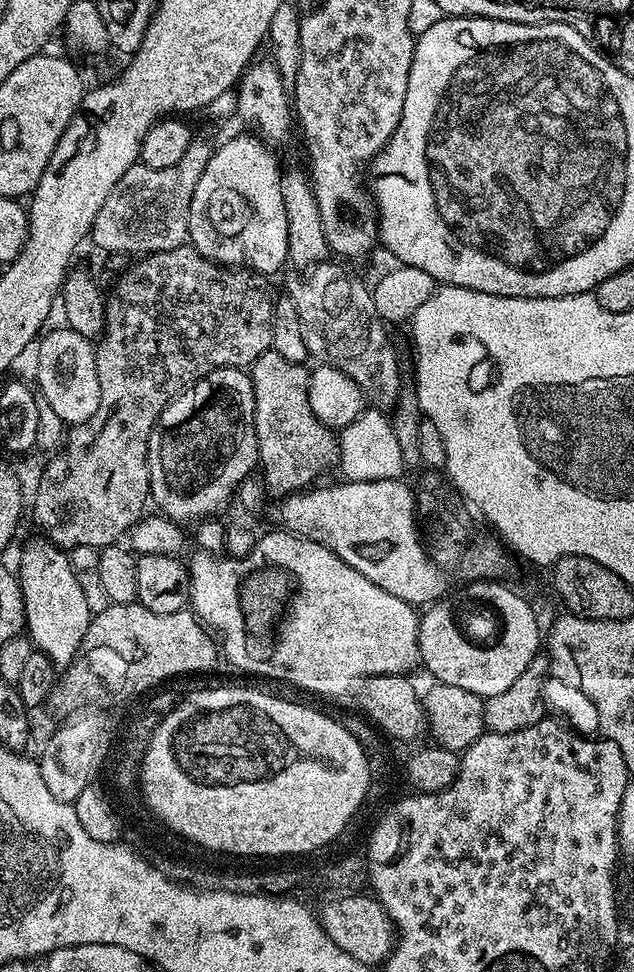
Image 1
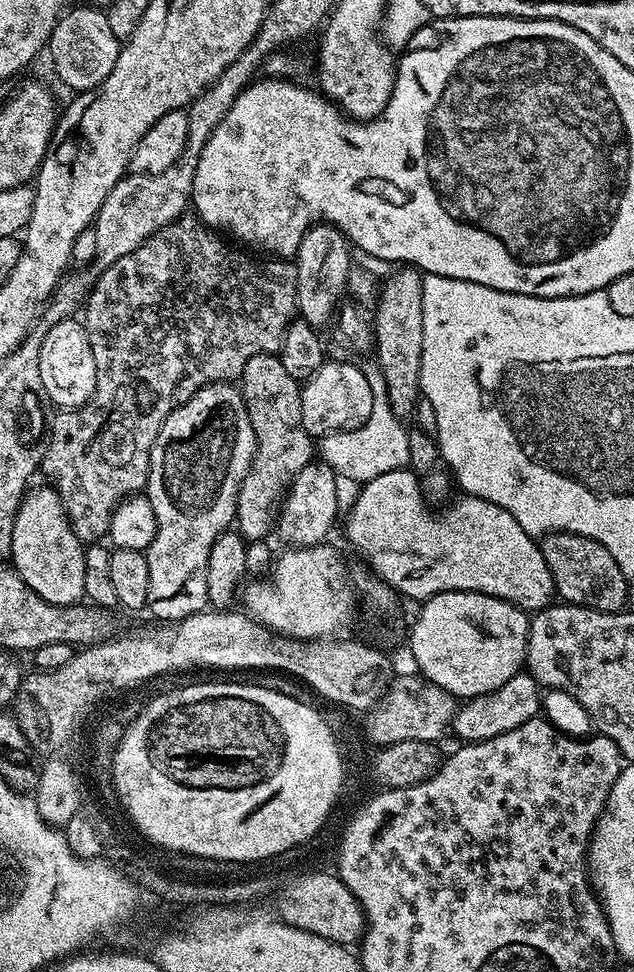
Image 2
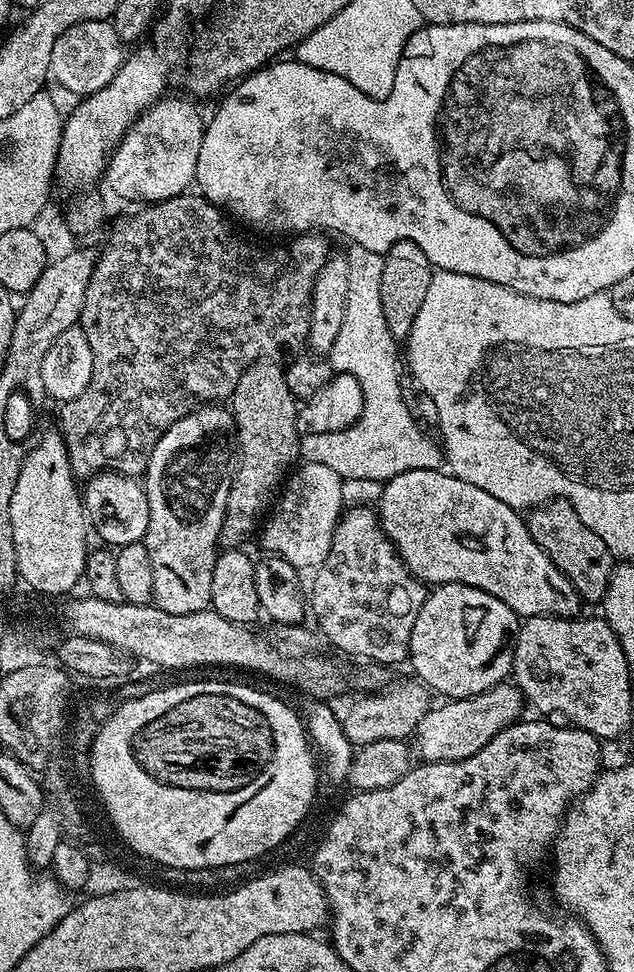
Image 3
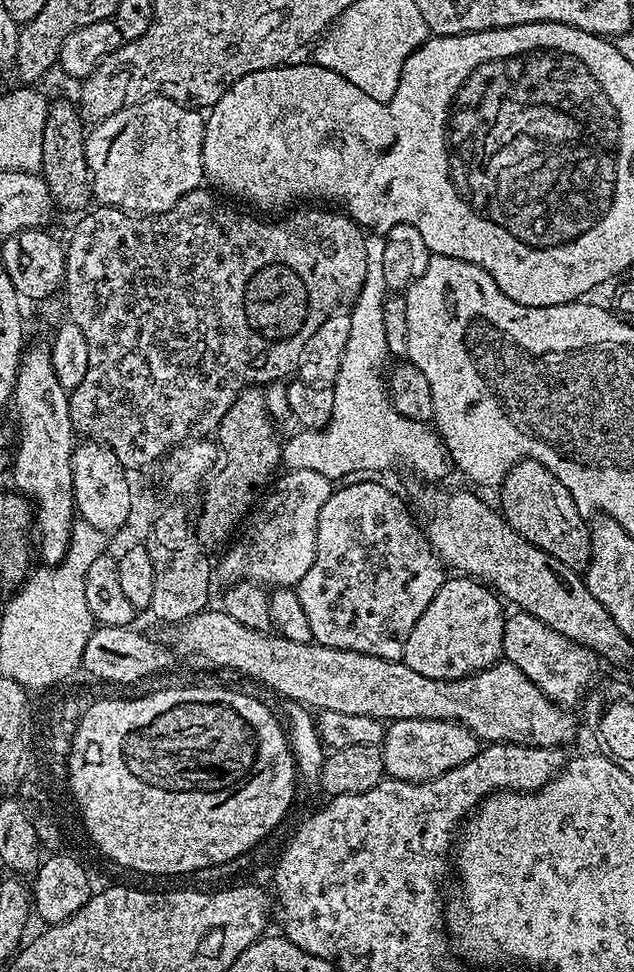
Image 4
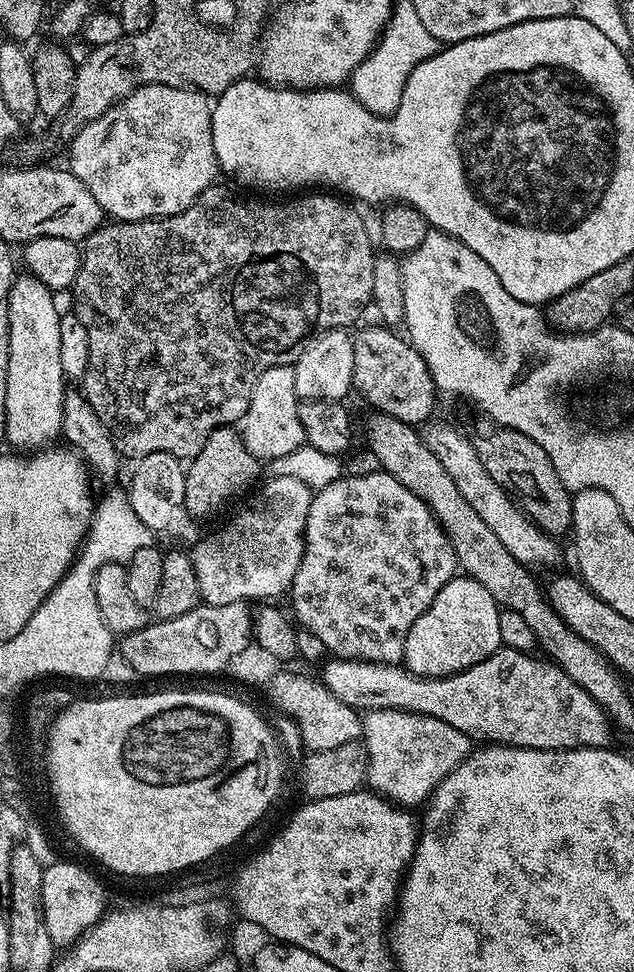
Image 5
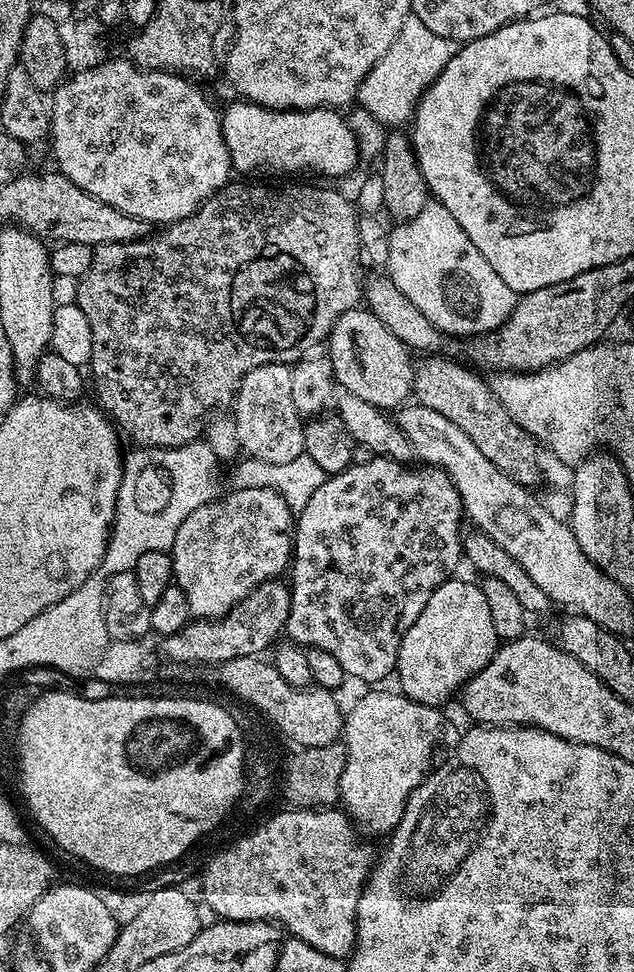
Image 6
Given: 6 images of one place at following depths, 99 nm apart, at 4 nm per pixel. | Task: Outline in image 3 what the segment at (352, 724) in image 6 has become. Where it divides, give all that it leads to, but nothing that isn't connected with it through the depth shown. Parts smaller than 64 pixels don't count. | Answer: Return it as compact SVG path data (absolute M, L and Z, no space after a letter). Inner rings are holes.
M514 682L496 684L481 696L468 696L465 700L448 700L429 707L428 712L418 722L414 733L414 752L421 761L461 760L478 754L494 734L521 719L520 711L526 708L524 693Z

